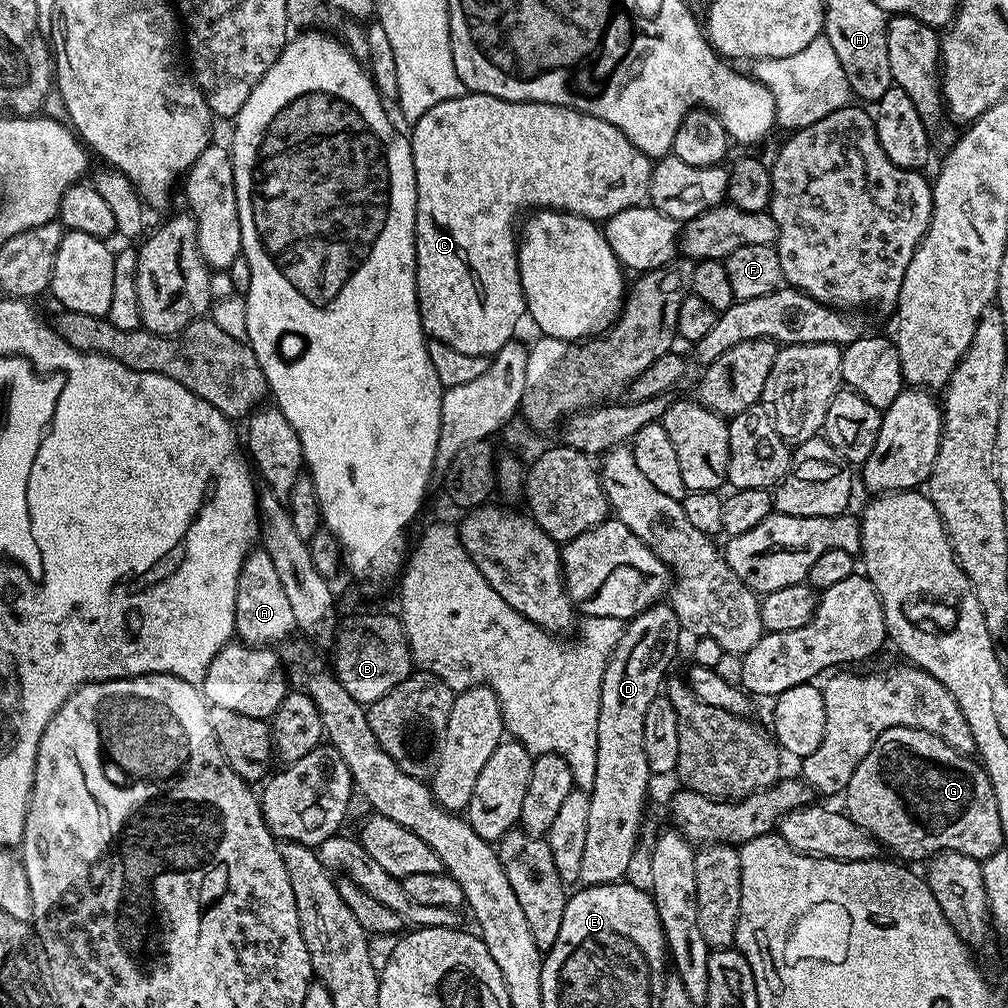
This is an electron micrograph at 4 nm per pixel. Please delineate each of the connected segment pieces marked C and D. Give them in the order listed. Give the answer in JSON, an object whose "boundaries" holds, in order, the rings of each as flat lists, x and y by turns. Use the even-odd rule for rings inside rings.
{"boundaries":[[[465,91,464,95,438,102,422,118,418,118,410,131,412,145,412,161,416,175,416,301,420,307,420,320,424,323,424,331,431,339,446,342,446,346,454,346,462,354,475,356,496,355,506,342,517,335,516,327,520,319,525,319,526,305,524,291,520,281,520,257,518,255,518,220,519,212,529,210,555,210,557,212,573,212,575,216,587,216,589,220,603,222,610,219,618,210,632,208,636,204,645,203,650,190,650,174,653,161,642,150,638,150,610,122,602,118,594,118,577,108,567,108,561,104,550,104,540,100,503,100,490,94]],[[671,603,653,604,625,623,622,638,608,657,598,706,598,774,594,774,590,793,590,822,586,822,581,885,615,884,627,877,624,875,636,852,650,779,642,743,646,710,665,687,668,667,676,656,680,636,682,629]]]}

